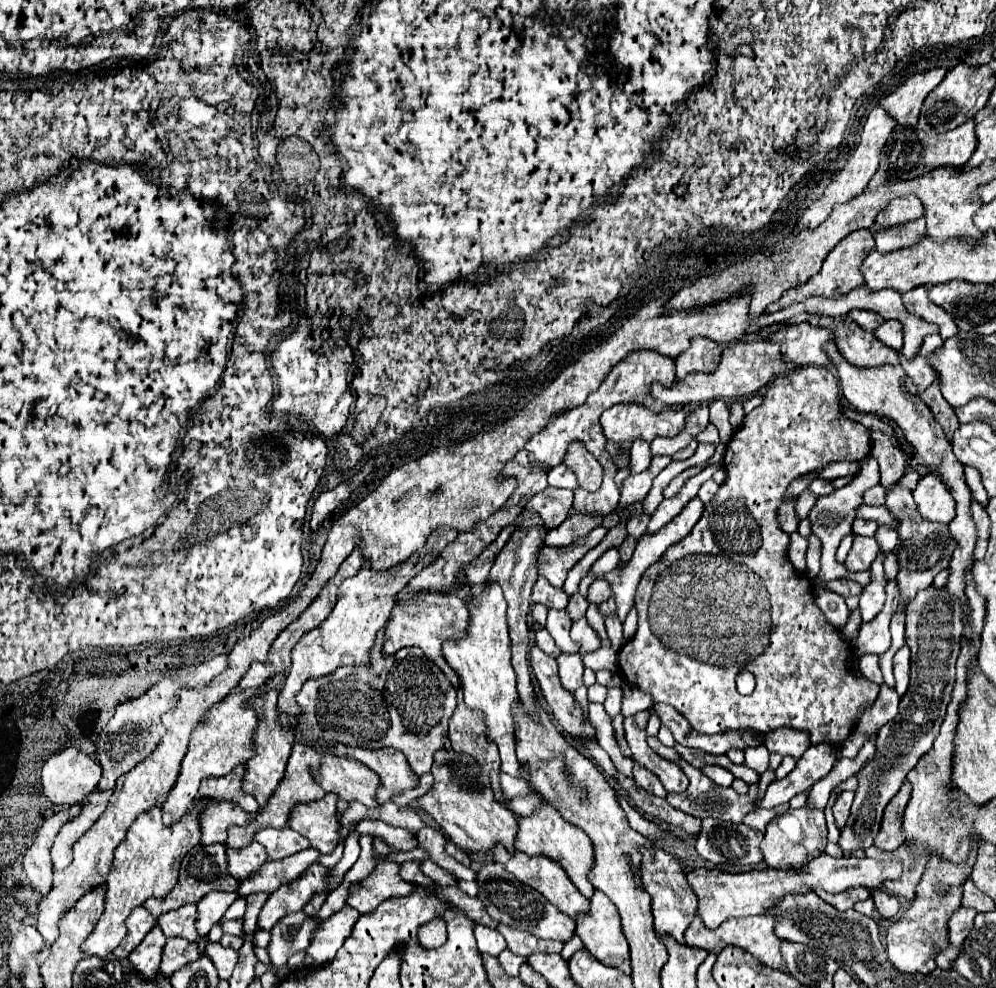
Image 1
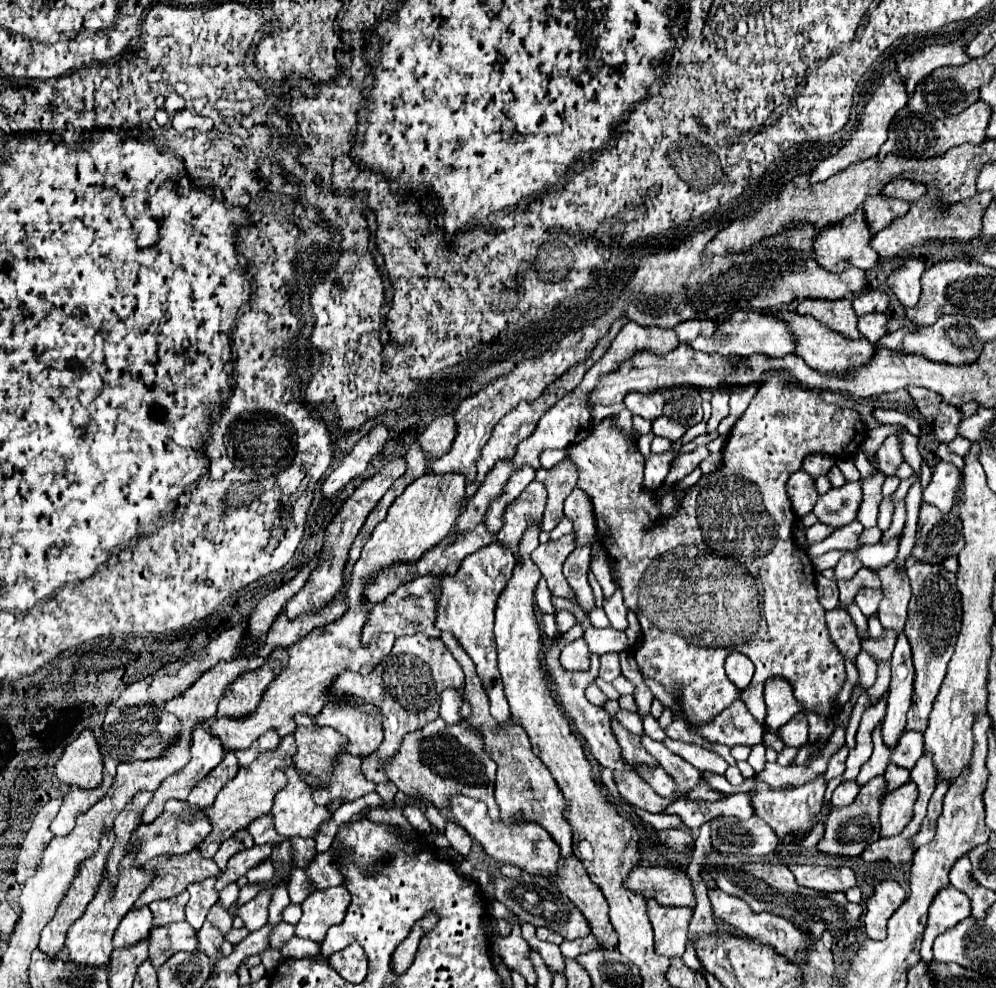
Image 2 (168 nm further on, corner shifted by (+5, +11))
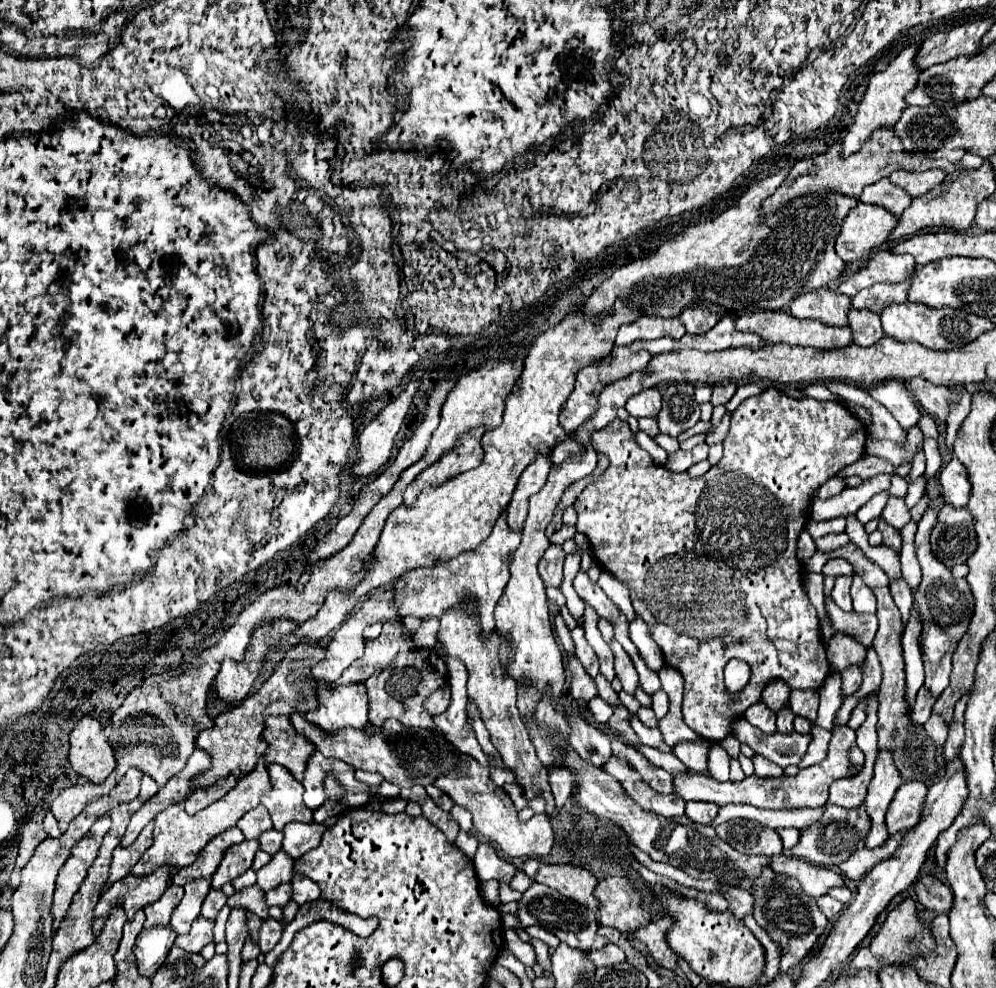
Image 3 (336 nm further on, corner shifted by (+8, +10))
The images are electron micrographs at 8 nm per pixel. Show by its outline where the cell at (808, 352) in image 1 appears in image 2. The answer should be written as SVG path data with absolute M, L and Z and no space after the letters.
M734 310L728 318L724 318L718 328L716 334L712 334L710 338L696 338L688 342L694 350L700 352L716 352L720 356L750 356L750 354L766 354L772 358L782 358L790 352L794 352L796 344L792 340L792 334L788 332L786 324L782 320L778 320L776 316L764 316L764 314L756 314L756 312L746 312L746 310Z

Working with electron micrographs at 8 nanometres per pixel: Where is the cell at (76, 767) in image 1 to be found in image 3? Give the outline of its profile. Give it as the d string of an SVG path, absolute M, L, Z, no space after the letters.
M83 717L75 729L69 735L71 747L69 747L69 763L73 767L73 771L81 777L85 777L87 781L93 781L95 785L101 785L107 775L115 769L115 757L111 751L111 745L107 743L107 737L101 731L101 723L93 717Z

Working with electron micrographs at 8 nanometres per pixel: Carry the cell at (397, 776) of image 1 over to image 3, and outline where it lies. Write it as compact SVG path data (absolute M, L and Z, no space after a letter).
M321 681L319 683L319 709L305 713L305 719L319 727L325 733L337 733L341 729L365 729L369 725L367 719L369 707L367 707L367 689L363 683L355 683L349 687L337 687L337 689L327 689L327 685Z

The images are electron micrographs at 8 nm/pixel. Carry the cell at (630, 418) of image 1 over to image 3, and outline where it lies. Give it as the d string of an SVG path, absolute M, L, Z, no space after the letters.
M645 389L645 393L633 395L625 403L625 409L631 417L657 417L661 409L661 393L657 389Z

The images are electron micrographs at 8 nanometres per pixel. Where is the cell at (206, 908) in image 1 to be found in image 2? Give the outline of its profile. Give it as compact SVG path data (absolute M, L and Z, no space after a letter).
M206 878L202 882L188 884L190 900L186 904L186 922L194 930L202 928L208 908L212 908L212 904L216 904L218 900L218 892L214 890L214 884L216 884L216 878Z

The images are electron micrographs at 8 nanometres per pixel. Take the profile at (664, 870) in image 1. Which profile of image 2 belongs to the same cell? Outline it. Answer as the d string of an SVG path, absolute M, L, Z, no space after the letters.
M648 900L646 910L654 928L656 954L668 958L682 956L688 942L688 922L692 918L692 908L664 908L656 904L656 900Z

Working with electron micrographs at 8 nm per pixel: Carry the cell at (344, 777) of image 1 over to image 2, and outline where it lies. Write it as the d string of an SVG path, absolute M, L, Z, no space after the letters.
M294 716L296 730L296 754L292 766L300 772L300 778L312 788L324 786L330 780L334 768L334 754L346 750L346 740L332 728L320 728L310 716Z

